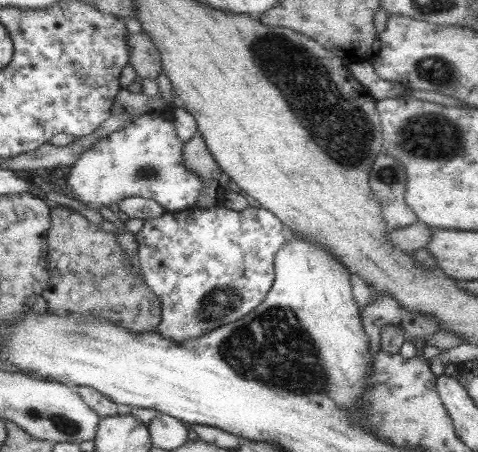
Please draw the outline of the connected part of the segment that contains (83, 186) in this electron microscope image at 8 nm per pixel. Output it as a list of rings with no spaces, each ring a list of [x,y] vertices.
[[[147,114],[84,153],[67,171],[67,181],[77,197],[93,203],[94,208],[109,207],[123,198],[144,197],[155,200],[164,211],[183,212],[196,207],[204,191],[204,179],[188,169],[183,151],[184,142],[176,133],[175,122]]]

